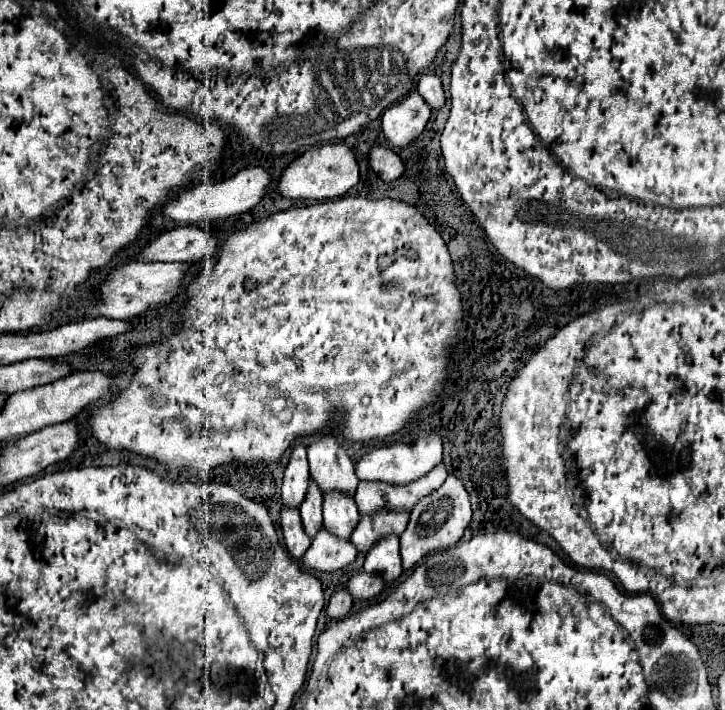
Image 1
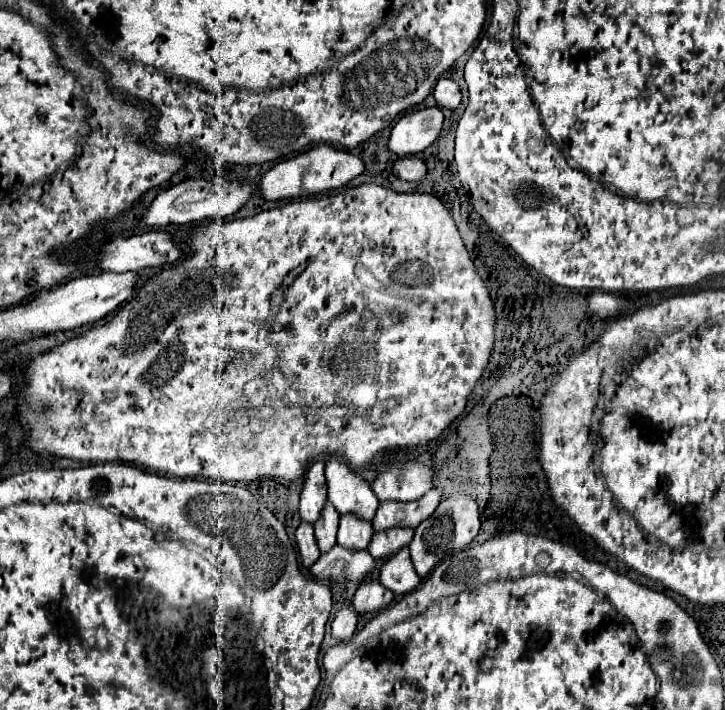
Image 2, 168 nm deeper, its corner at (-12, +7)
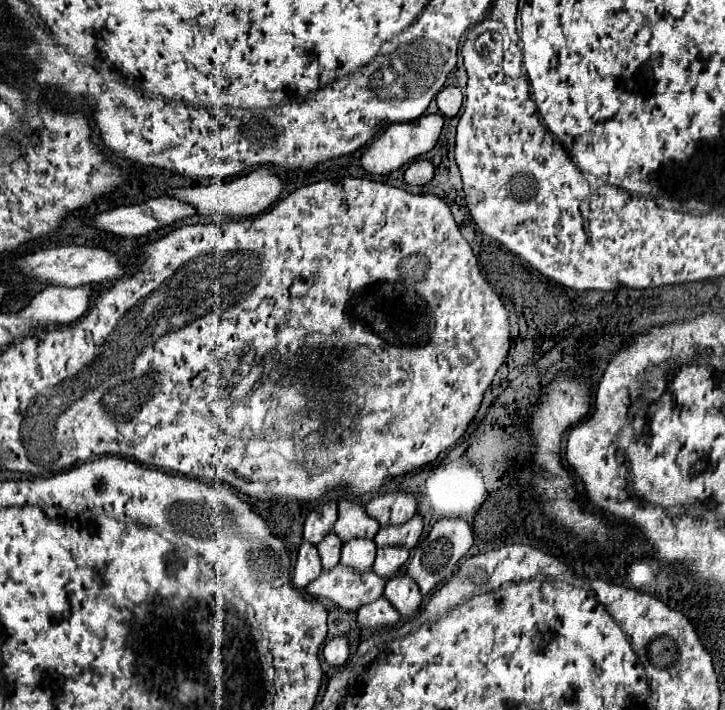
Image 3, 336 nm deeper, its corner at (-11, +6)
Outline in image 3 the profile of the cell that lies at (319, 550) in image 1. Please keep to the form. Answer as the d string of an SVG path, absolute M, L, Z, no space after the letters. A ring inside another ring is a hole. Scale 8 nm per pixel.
M339 564L329 572L321 572L321 576L305 590L317 600L331 600L345 612L357 612L363 604L375 602L375 598L383 596L385 582L387 580L379 578L375 572L359 574Z

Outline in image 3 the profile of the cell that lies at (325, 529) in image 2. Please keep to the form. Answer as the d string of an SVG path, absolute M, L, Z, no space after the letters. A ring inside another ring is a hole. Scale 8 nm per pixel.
M329 534L319 546L319 556L323 562L323 570L331 570L339 564L339 556L341 556L341 540L335 534Z

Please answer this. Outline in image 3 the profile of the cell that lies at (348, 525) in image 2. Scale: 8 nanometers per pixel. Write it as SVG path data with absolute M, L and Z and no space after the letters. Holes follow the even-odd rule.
M361 538L349 540L347 544L343 544L341 564L357 572L369 572L373 568L375 552L377 552L377 546L373 540L361 540Z

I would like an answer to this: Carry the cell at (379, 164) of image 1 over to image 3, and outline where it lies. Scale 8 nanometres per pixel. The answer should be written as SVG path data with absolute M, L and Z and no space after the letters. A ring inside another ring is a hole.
M415 160L405 170L405 182L413 186L423 186L433 178L433 164L429 160Z

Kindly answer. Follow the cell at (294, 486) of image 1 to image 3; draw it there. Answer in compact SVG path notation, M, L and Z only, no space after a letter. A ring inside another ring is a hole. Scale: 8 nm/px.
M321 502L315 510L309 512L303 528L303 538L317 546L327 534L333 532L337 520L337 504L335 502Z

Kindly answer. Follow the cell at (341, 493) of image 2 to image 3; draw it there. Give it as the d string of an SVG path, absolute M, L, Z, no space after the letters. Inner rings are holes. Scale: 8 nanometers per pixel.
M343 496L339 500L339 518L335 522L335 534L341 538L341 542L347 542L351 538L375 538L375 532L379 530L379 524L365 514L365 510Z

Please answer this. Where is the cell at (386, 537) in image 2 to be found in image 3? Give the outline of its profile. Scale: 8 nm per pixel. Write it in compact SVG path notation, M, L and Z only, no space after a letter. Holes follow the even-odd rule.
M379 548L373 564L373 572L389 580L401 572L407 560L409 560L409 552L405 548Z

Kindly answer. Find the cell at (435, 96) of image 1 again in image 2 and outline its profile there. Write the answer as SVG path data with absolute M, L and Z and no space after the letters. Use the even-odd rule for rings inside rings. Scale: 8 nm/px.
M438 79L434 87L434 99L440 107L446 109L456 109L460 105L460 89L452 79Z

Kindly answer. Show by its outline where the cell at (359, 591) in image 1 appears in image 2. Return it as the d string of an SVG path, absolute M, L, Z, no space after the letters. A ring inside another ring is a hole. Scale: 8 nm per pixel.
M364 579L354 595L354 609L358 613L380 611L394 601L394 593L388 591L378 579Z

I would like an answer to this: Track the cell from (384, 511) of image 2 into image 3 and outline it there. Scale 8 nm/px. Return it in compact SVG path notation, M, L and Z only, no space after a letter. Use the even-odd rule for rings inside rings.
M413 516L409 522L405 522L403 526L387 526L381 528L375 536L375 544L379 548L387 548L387 546L403 546L407 550L415 548L419 536L423 530L423 520L421 516Z

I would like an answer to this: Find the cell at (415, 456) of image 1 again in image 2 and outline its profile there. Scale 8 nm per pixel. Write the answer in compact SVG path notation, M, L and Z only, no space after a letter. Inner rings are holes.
M398 459L378 473L372 483L372 491L380 501L416 501L432 489L432 477L432 465Z

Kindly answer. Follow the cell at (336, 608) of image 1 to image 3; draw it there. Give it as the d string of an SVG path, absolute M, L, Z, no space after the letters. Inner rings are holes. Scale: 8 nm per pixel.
M337 636L333 640L329 640L323 648L323 656L325 656L325 662L331 664L333 668L341 668L345 666L347 658L349 658L349 646L347 646L347 640L343 636Z

